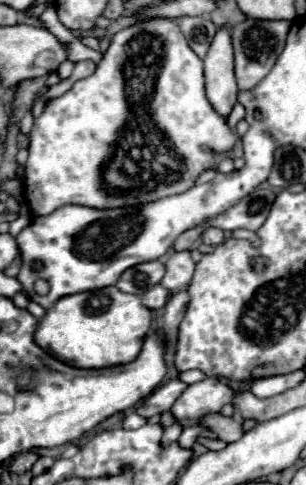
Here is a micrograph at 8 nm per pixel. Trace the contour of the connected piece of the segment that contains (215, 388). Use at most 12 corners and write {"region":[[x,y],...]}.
{"region":[[218,378],[190,384],[174,402],[176,422],[196,420],[230,404],[234,392]]}

